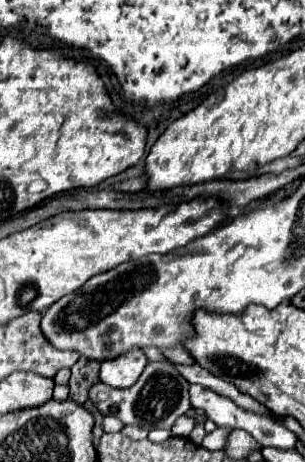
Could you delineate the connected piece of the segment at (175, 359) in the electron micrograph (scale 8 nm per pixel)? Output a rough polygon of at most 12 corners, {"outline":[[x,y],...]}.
{"outline":[[165,349],[163,355],[171,363],[195,365],[195,359],[181,349]]}

